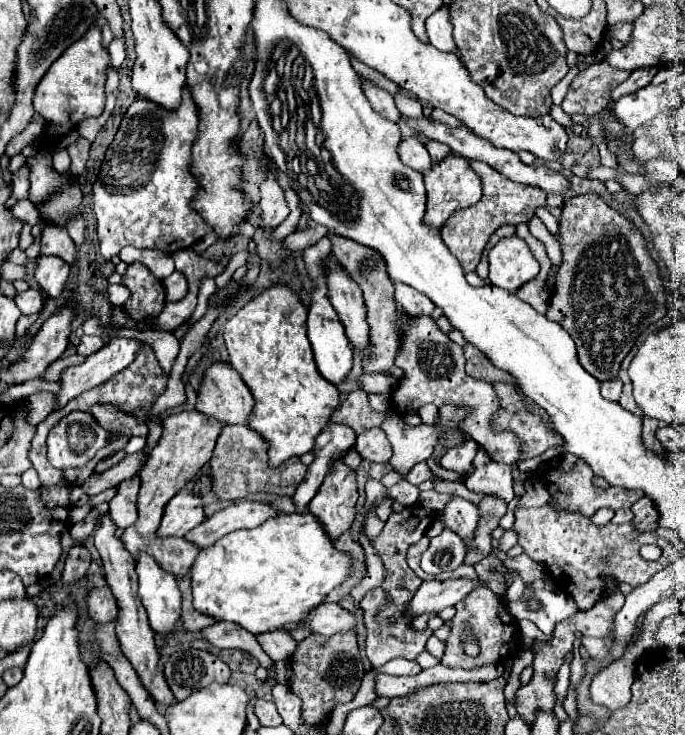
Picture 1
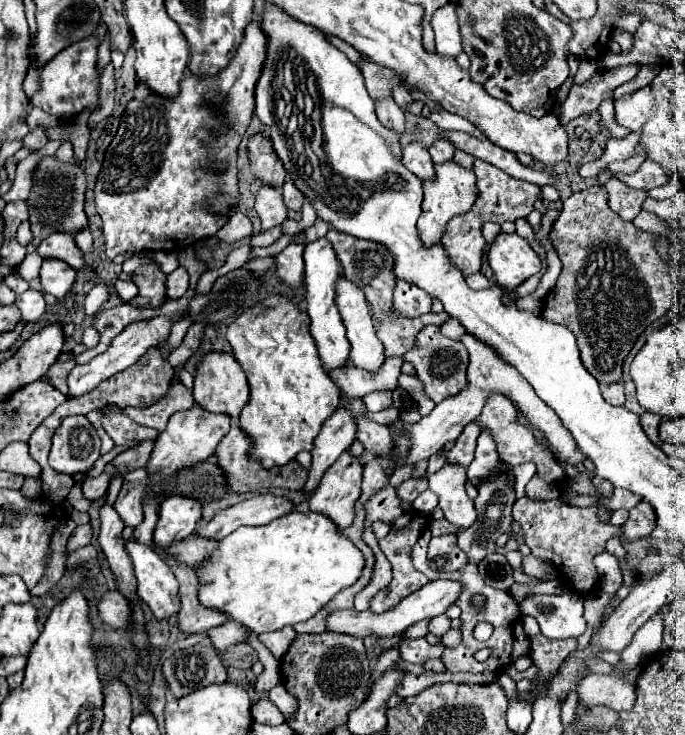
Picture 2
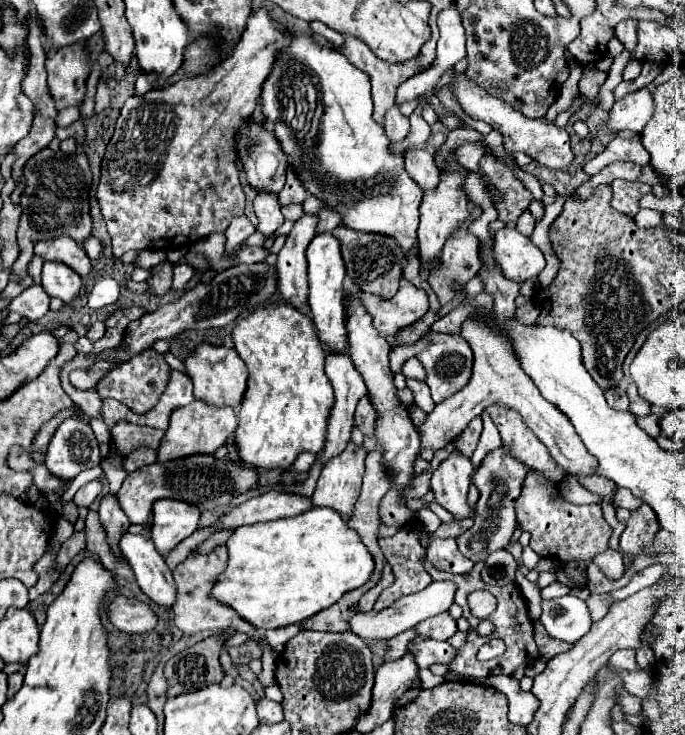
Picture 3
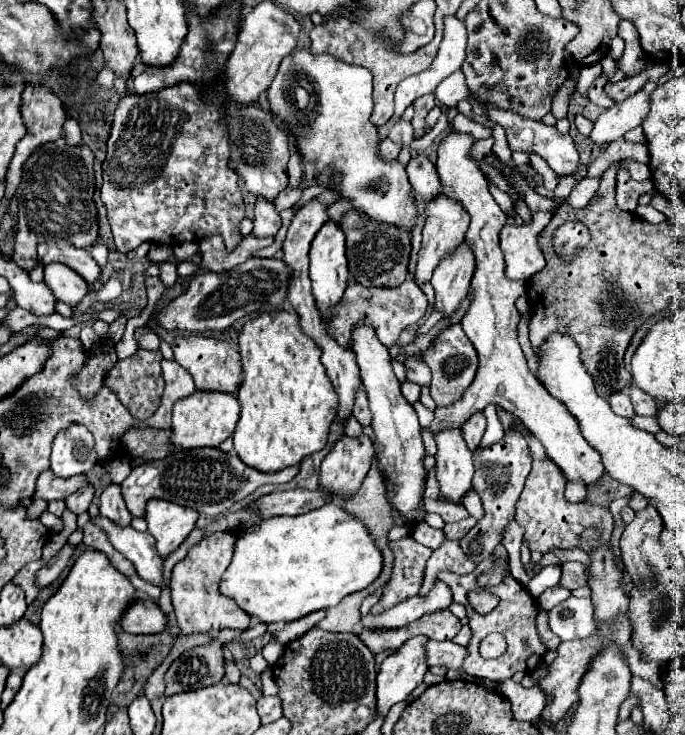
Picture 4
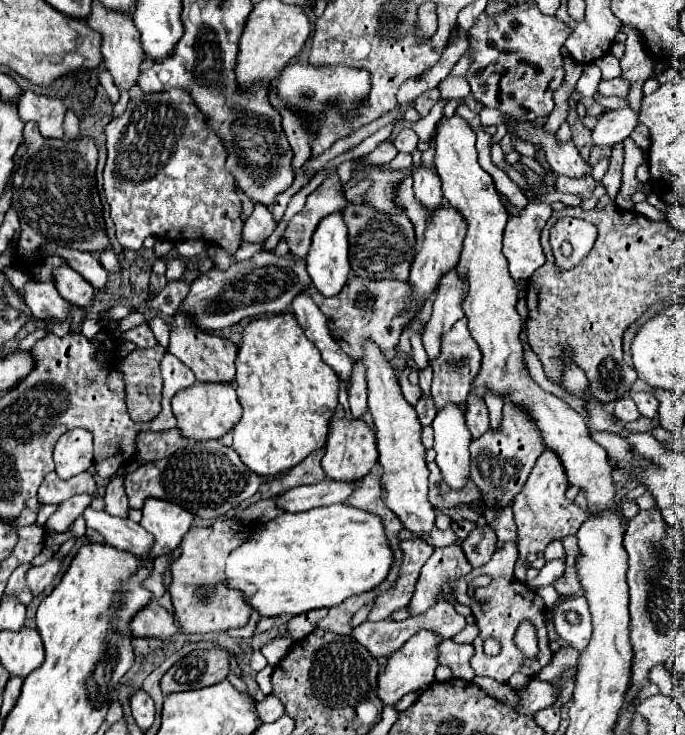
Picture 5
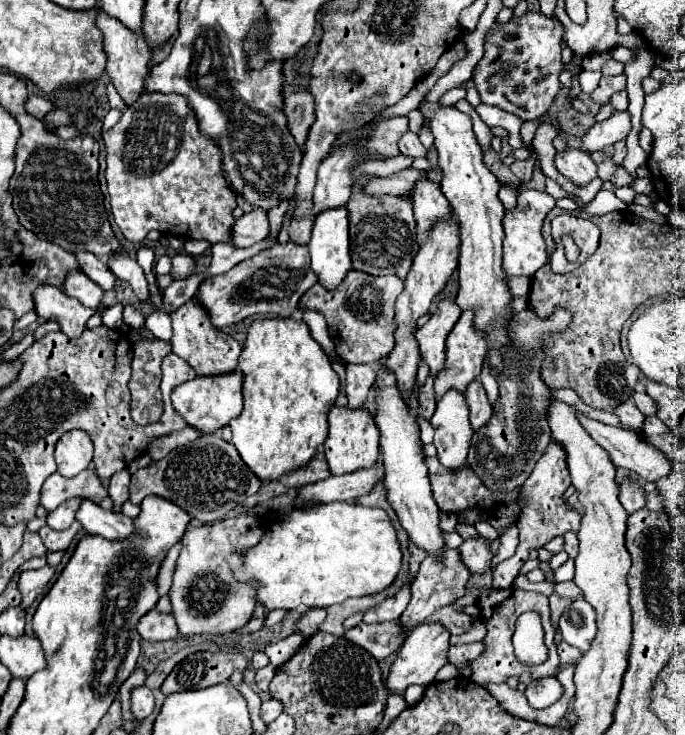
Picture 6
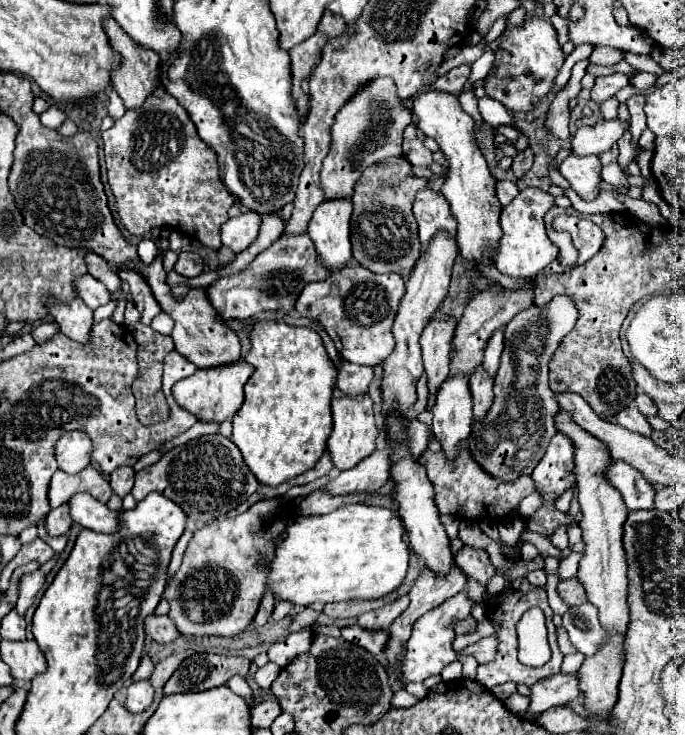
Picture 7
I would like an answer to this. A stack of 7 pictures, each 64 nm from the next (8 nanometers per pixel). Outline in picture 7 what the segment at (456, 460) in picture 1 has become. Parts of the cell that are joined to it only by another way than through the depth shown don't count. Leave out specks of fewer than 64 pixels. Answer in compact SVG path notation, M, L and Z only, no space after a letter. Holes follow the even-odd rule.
M480 366L478 372L470 378L468 386L470 386L472 402L474 402L474 408L472 408L474 410L474 422L480 422L486 416L488 408L492 406L492 398L494 398L492 380L488 380L488 376L484 376L484 368Z

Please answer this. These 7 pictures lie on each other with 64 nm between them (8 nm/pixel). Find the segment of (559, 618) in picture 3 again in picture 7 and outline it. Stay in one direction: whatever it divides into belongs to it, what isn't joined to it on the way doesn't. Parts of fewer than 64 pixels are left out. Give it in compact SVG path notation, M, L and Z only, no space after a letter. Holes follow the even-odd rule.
M590 602L570 606L570 610L562 616L562 626L568 632L570 642L584 656L592 656L606 636L604 628L598 622L598 608Z

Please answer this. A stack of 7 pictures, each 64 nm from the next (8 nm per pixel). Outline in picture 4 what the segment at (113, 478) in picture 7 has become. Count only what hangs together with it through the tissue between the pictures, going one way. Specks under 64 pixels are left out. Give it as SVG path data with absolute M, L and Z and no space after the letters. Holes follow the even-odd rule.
M110 484L102 496L100 496L100 516L112 520L114 524L118 526L128 526L132 516L130 512L126 510L126 504L122 500L122 492L120 492L120 486L116 484Z

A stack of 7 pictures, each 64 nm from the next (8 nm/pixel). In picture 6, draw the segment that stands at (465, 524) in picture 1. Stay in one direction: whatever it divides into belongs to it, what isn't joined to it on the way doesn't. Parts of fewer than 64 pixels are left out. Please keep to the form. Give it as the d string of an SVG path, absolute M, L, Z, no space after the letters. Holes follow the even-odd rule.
M446 392L436 406L432 416L434 426L434 446L438 450L438 460L448 470L460 470L466 464L472 426L468 424L468 406L464 404L464 394Z

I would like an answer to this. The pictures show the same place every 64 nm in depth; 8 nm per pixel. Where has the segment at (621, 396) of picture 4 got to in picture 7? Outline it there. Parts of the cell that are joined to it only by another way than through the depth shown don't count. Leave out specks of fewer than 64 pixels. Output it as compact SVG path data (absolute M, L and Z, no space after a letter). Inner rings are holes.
M630 404L622 412L618 412L616 418L614 418L614 422L620 424L620 426L624 426L626 430L642 434L642 436L650 436L652 434L652 428L650 428L646 416L640 414L640 410L634 404Z

